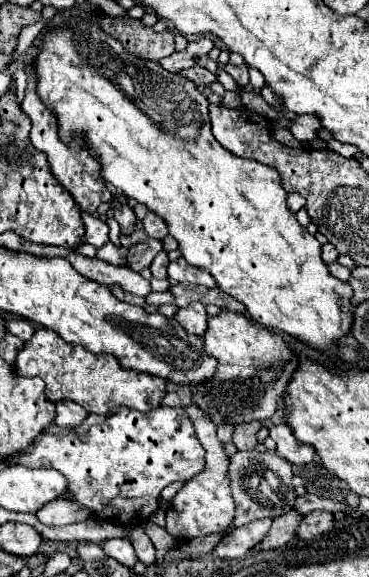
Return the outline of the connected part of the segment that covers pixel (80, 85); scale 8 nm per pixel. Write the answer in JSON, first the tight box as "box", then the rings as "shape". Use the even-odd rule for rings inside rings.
{"box":[33,19,353,357],"shape":[[[77,19],[77,25],[73,21],[71,25],[65,25],[65,27],[59,27],[59,29],[47,29],[45,35],[41,37],[39,51],[33,57],[33,71],[35,71],[35,79],[37,79],[37,95],[41,97],[45,107],[49,107],[49,111],[57,117],[61,141],[63,143],[79,141],[79,145],[83,149],[87,149],[99,161],[99,165],[101,165],[99,175],[103,177],[105,183],[121,189],[123,195],[137,199],[139,203],[147,205],[151,211],[161,215],[165,219],[167,227],[169,227],[169,235],[173,235],[177,239],[183,257],[191,265],[203,267],[209,273],[213,273],[215,279],[217,279],[219,289],[225,291],[227,295],[235,297],[237,301],[241,301],[247,307],[251,319],[257,321],[259,325],[273,327],[277,331],[289,333],[289,335],[293,335],[293,337],[297,337],[297,339],[317,347],[319,351],[323,351],[329,357],[337,355],[335,343],[337,343],[339,337],[349,333],[349,327],[353,323],[353,305],[351,305],[353,289],[349,287],[349,283],[343,283],[343,281],[335,279],[329,273],[327,265],[321,259],[321,243],[313,235],[309,235],[297,223],[293,213],[287,211],[287,205],[285,205],[287,203],[287,193],[281,187],[279,173],[273,167],[269,167],[265,163],[259,163],[255,159],[237,157],[237,155],[233,155],[231,151],[227,151],[225,147],[219,145],[219,141],[211,133],[211,121],[209,121],[209,111],[207,111],[209,101],[207,101],[207,97],[203,93],[199,93],[199,89],[197,89],[197,85],[193,85],[193,81],[181,77],[179,73],[171,73],[171,71],[163,69],[155,61],[147,61],[147,59],[141,59],[141,57],[137,57],[133,53],[127,53],[125,47],[121,45],[121,41],[117,41],[111,35],[107,35],[95,21],[89,21],[89,19]],[[169,119],[175,119],[175,131],[163,129],[163,123],[169,121]]]}

